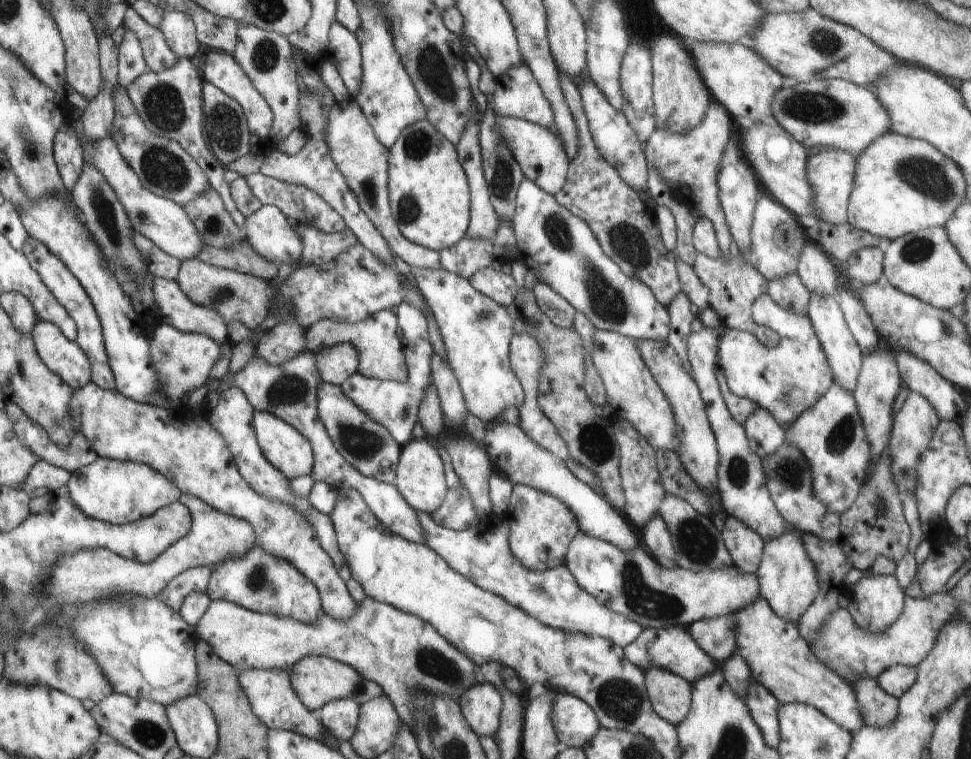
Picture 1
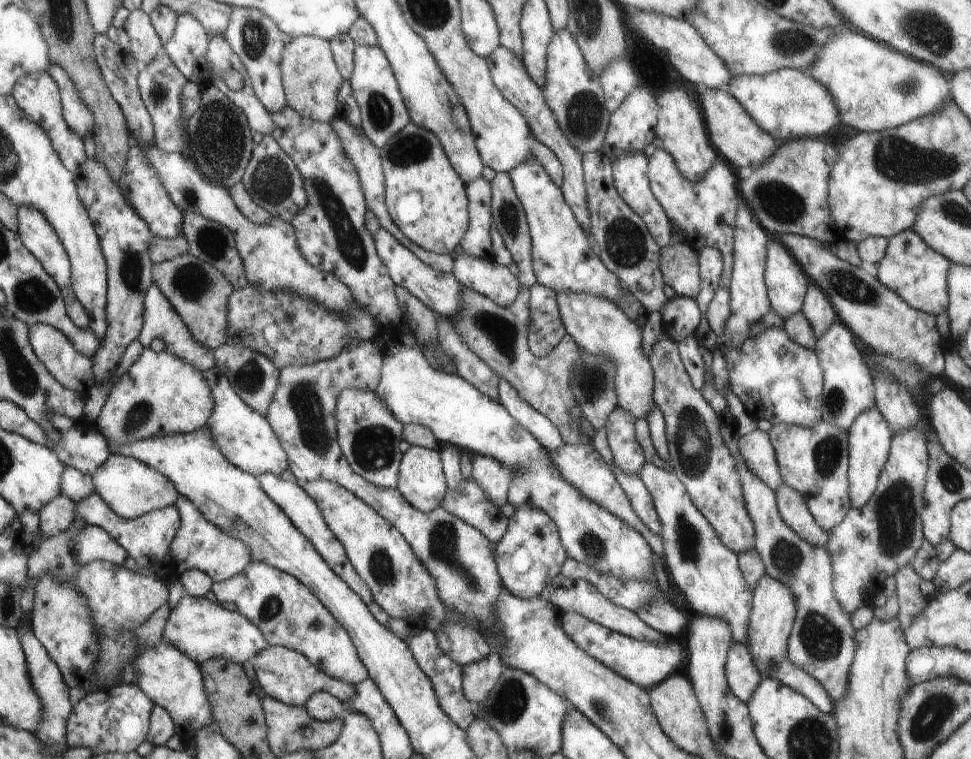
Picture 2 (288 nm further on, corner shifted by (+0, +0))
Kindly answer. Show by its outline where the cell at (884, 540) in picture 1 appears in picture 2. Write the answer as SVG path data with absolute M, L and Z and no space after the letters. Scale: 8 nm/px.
M903 566L893 574L897 582L897 600L899 600L899 614L897 620L903 626L903 632L907 626L911 626L913 618L919 618L919 612L923 610L923 604L929 600L921 594L919 582L921 576L911 568Z

